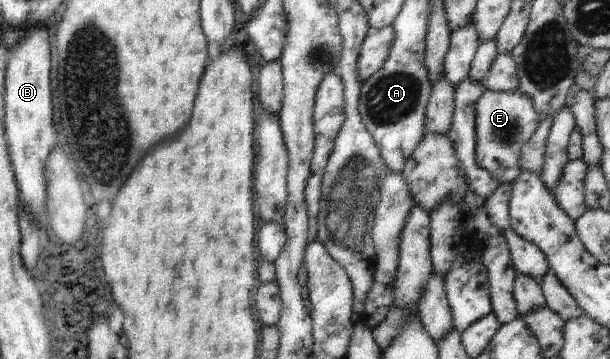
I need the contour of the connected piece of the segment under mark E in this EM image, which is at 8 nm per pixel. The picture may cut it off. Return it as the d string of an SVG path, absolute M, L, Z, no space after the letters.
M485 89L475 103L476 148L475 161L487 170L500 184L512 184L521 173L519 153L521 147L533 137L540 122L540 116L533 101L521 91L496 92Z

